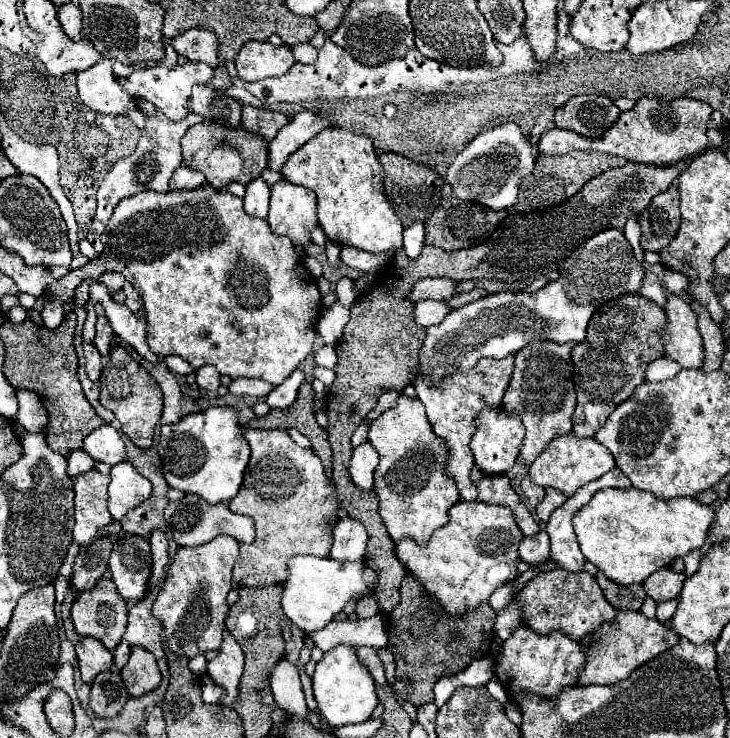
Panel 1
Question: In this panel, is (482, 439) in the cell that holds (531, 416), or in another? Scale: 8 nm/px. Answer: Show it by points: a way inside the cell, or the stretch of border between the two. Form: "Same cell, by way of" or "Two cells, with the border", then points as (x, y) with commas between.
Two cells, with the border (502, 404), (503, 408), (506, 409), (506, 411), (516, 412), (521, 417), (522, 423), (525, 427), (525, 437), (524, 442), (520, 447), (519, 457)

